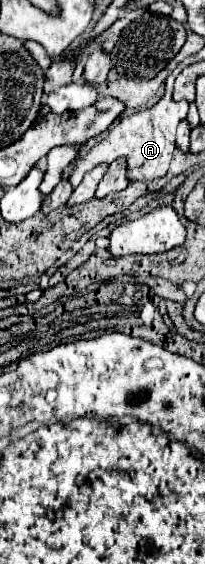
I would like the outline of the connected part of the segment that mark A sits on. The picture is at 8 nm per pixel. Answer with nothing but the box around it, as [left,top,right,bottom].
[69,71,189,187]

